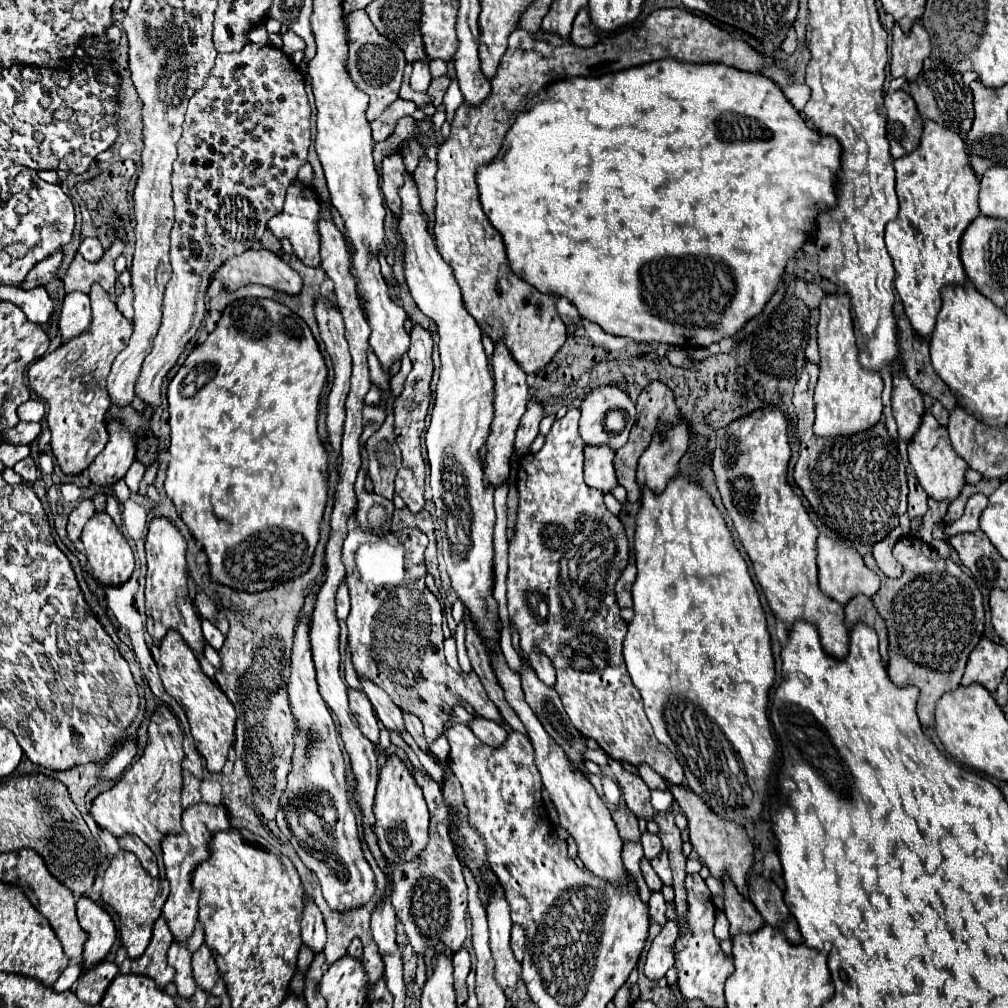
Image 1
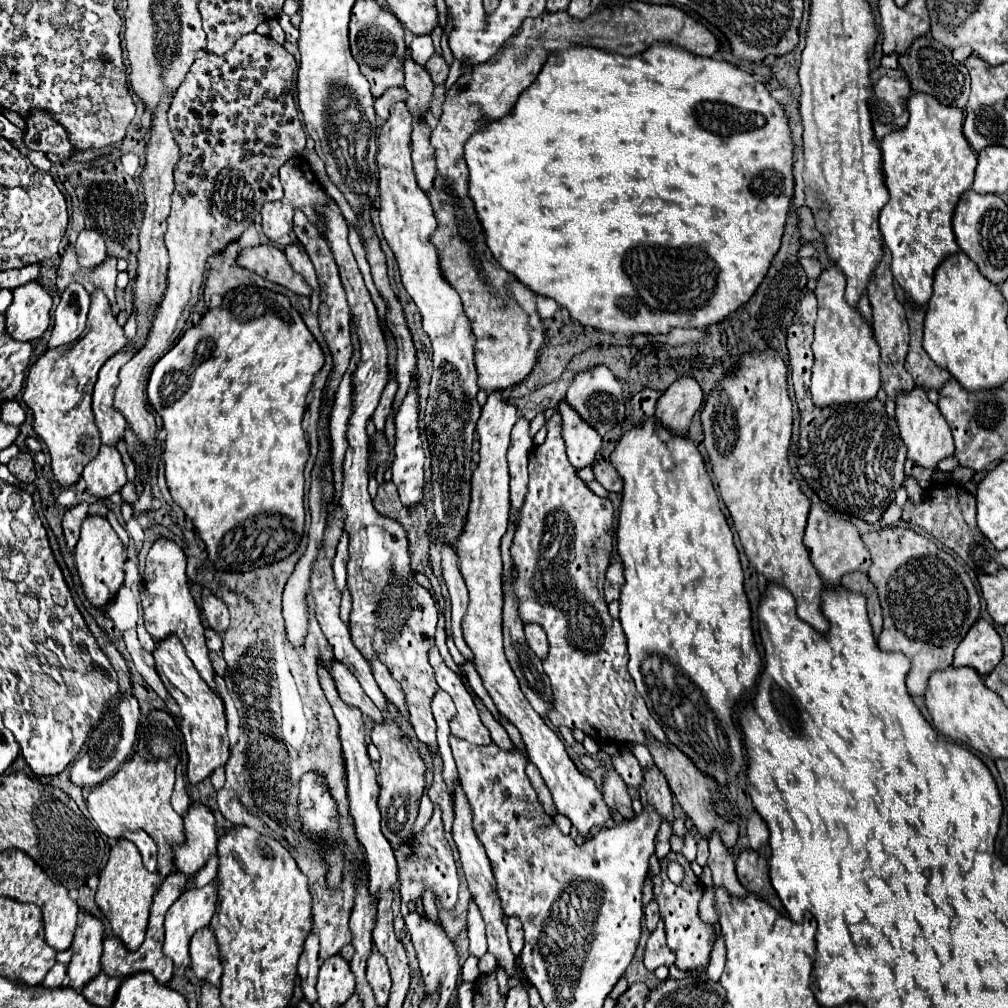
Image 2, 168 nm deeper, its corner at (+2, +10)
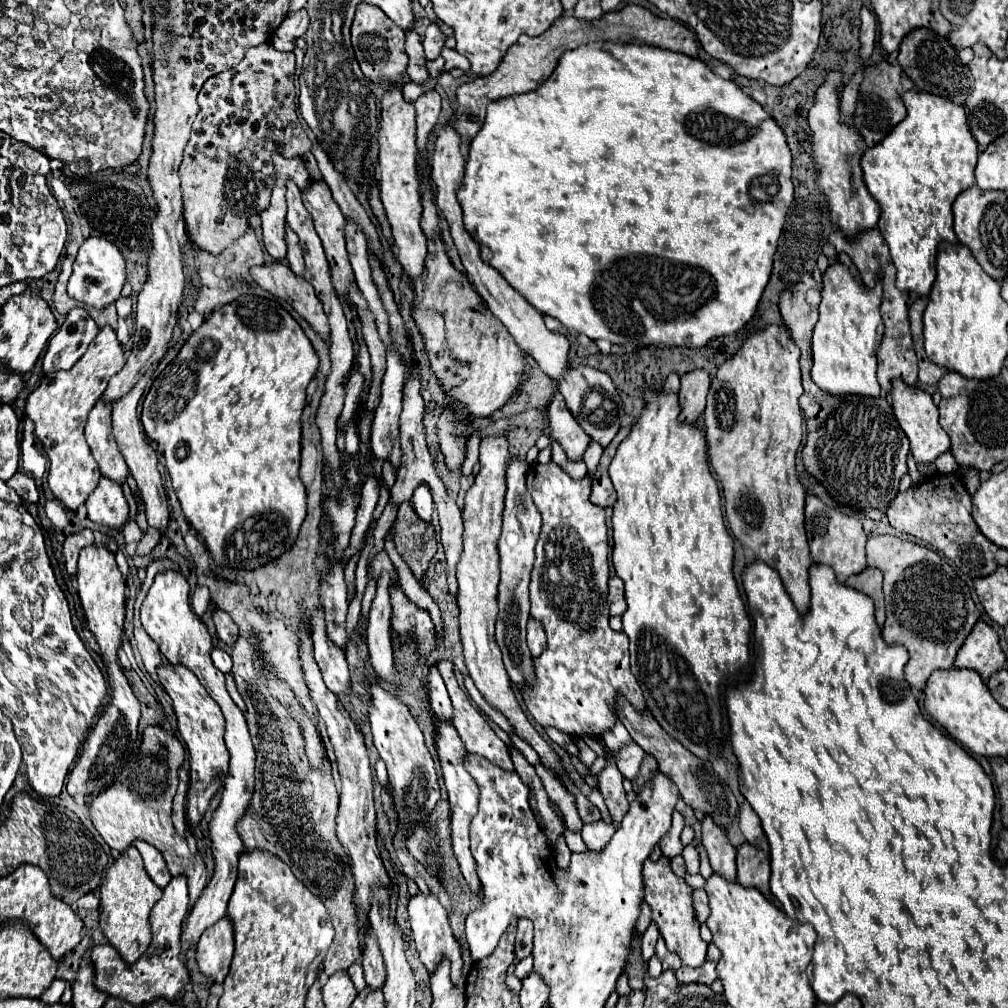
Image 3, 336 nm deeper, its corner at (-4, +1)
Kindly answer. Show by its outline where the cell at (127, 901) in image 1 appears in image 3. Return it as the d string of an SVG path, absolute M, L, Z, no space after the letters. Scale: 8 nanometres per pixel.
M133 845L127 847L121 853L121 857L109 867L99 887L99 893L101 893L99 919L105 937L127 963L135 963L151 943L149 911L161 899L161 889L149 879L147 871L143 869L143 859L139 857L139 851Z

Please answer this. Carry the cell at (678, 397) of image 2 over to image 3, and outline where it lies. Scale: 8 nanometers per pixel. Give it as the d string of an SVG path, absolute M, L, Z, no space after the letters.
M703 369L685 373L681 377L681 391L679 391L679 403L683 407L681 421L693 423L705 411L705 397L709 385L711 385L711 377Z

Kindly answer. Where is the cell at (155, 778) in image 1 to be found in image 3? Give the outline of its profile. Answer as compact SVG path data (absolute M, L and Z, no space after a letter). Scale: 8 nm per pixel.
M159 725L147 727L141 737L137 759L133 761L133 769L123 769L119 779L93 799L89 813L95 829L111 849L125 851L133 841L141 839L151 843L163 855L171 875L189 873L191 911L207 885L207 871L199 853L193 855L189 851L187 841L175 833L171 823L171 801L177 791L177 769L183 763L183 753L183 745L177 737L167 735Z

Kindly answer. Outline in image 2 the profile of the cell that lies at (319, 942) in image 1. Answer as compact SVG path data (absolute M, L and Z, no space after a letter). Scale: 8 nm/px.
M311 930L309 936L305 938L303 954L299 958L299 976L301 976L301 986L303 986L303 998L311 1004L317 1000L317 992L315 992L317 970L319 970L319 940L317 940L317 934Z

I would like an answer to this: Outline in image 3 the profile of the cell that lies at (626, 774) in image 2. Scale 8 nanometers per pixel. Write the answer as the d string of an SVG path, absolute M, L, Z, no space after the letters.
M627 743L627 745L623 745L615 755L615 761L617 761L617 767L619 767L619 771L623 773L623 777L625 779L635 779L637 777L637 773L639 773L639 763L641 763L641 759L645 757L645 751L637 745L637 743Z

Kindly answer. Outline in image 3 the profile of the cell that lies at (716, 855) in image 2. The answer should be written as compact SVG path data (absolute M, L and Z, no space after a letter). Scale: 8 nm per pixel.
M707 815L701 821L701 839L705 851L709 853L713 871L721 873L729 881L735 881L735 847L729 843L725 831Z

